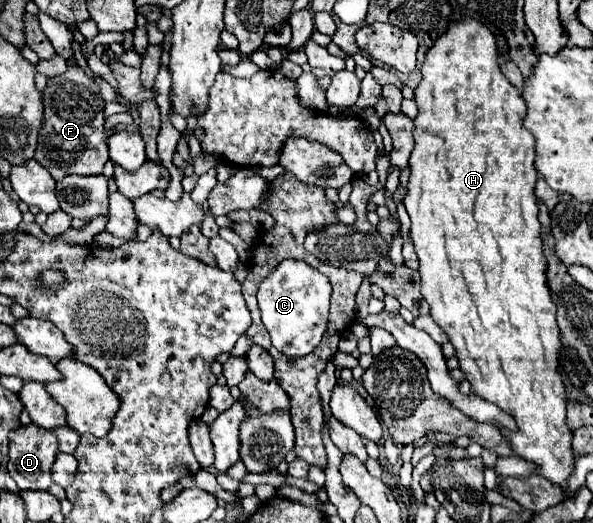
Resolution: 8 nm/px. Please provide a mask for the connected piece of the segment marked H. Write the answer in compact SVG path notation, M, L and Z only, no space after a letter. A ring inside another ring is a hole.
M463 17L457 21L451 21L445 35L441 35L433 47L427 51L423 67L421 67L421 81L415 89L415 103L419 107L419 115L415 117L415 149L409 159L411 167L411 177L407 185L407 195L405 195L405 207L411 217L411 239L419 257L419 273L421 273L421 295L431 307L431 317L435 323L449 335L457 357L461 361L461 369L465 371L467 379L473 385L473 393L483 397L485 401L495 403L501 407L505 413L509 413L515 421L519 431L509 433L503 431L503 435L511 441L515 455L533 461L539 465L537 475L547 477L549 481L565 487L567 477L573 473L573 453L571 453L571 431L565 425L565 385L559 373L559 349L561 349L561 333L555 323L555 305L551 301L551 293L547 289L547 279L545 279L545 269L547 261L541 251L541 231L539 231L539 207L537 207L537 197L535 197L535 181L537 181L537 169L533 167L535 163L535 143L533 135L523 127L525 119L525 101L521 99L521 93L517 87L509 83L509 79L501 73L499 67L499 51L497 51L497 41L495 35L477 19Z

